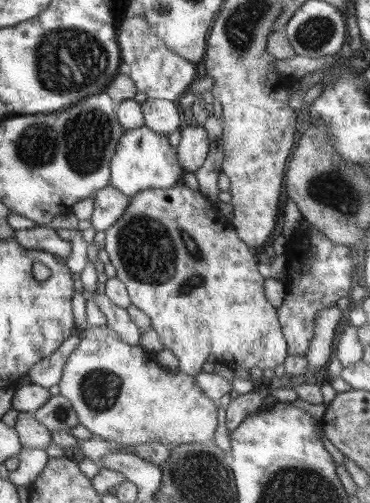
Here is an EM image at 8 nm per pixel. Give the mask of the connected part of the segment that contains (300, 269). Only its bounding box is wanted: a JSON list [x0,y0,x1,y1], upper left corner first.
[277,226,354,353]

